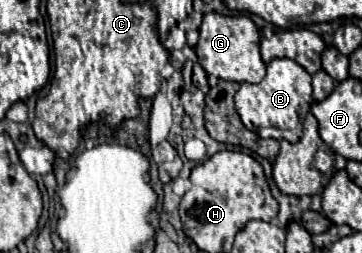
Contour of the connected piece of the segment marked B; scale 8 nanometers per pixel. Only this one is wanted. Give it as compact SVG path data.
M279 57L267 63L267 75L261 83L241 83L239 91L235 93L235 105L243 125L259 137L295 143L303 135L303 117L309 113L309 105L313 101L311 93L311 75L305 73L305 69L301 69L301 65L295 61Z

